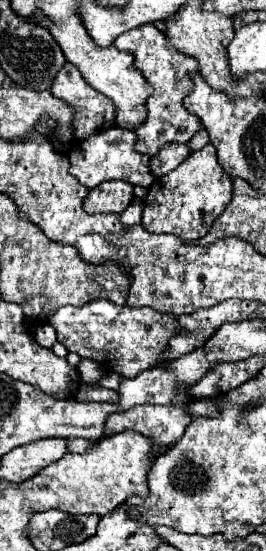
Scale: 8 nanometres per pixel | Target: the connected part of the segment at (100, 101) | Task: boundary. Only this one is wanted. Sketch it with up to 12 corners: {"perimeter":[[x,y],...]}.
{"perimeter":[[72,64],[52,94],[74,108],[76,140],[116,126],[116,106]]}

